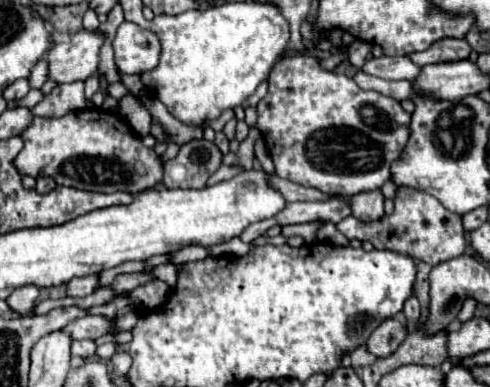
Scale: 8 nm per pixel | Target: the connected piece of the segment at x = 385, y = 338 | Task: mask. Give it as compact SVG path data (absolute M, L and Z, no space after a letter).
M386 319L386 323L382 323L382 327L378 327L370 335L366 349L374 357L388 357L398 349L398 345L404 341L404 337L406 337L406 327L402 325L402 321L400 319Z

